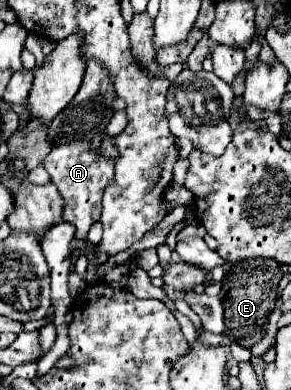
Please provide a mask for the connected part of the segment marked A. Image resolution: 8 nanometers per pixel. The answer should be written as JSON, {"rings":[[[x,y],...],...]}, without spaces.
{"rings":[[[72,141],[66,145],[56,145],[50,155],[44,159],[44,167],[50,173],[52,183],[62,195],[64,201],[64,221],[76,225],[76,239],[84,239],[90,225],[100,219],[102,211],[102,193],[114,177],[114,161],[118,151],[112,143],[102,141],[98,151],[90,149],[88,141]]]}

